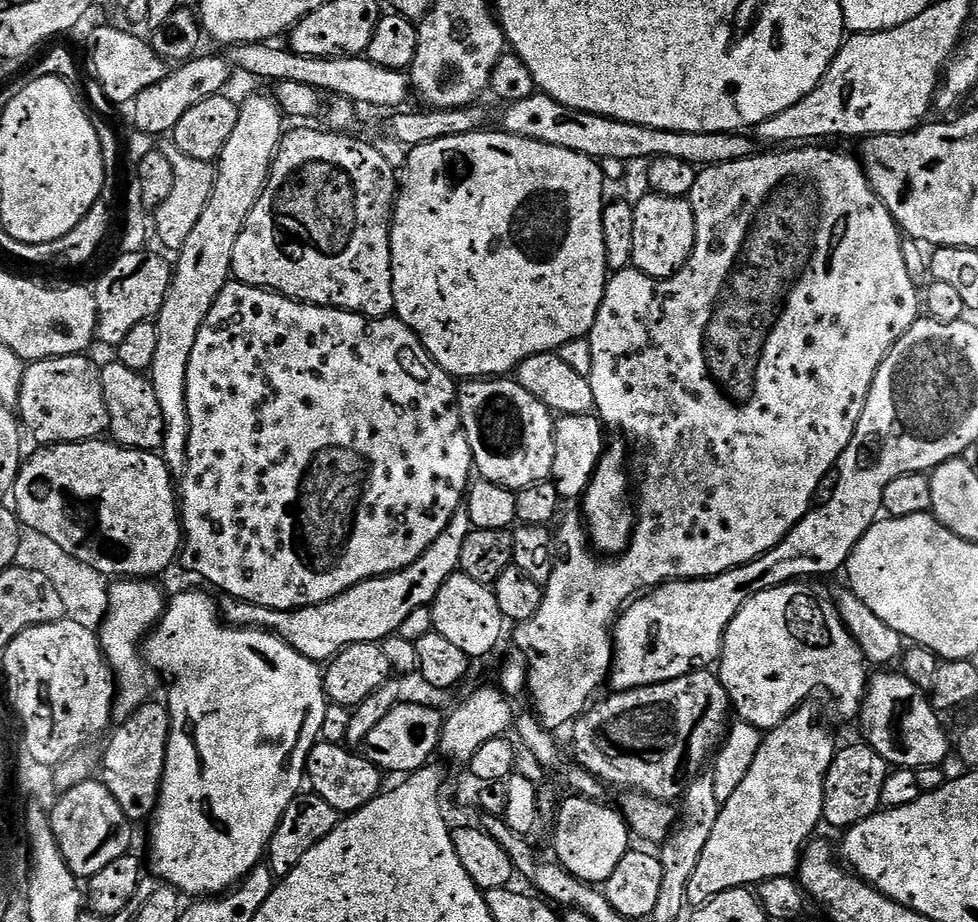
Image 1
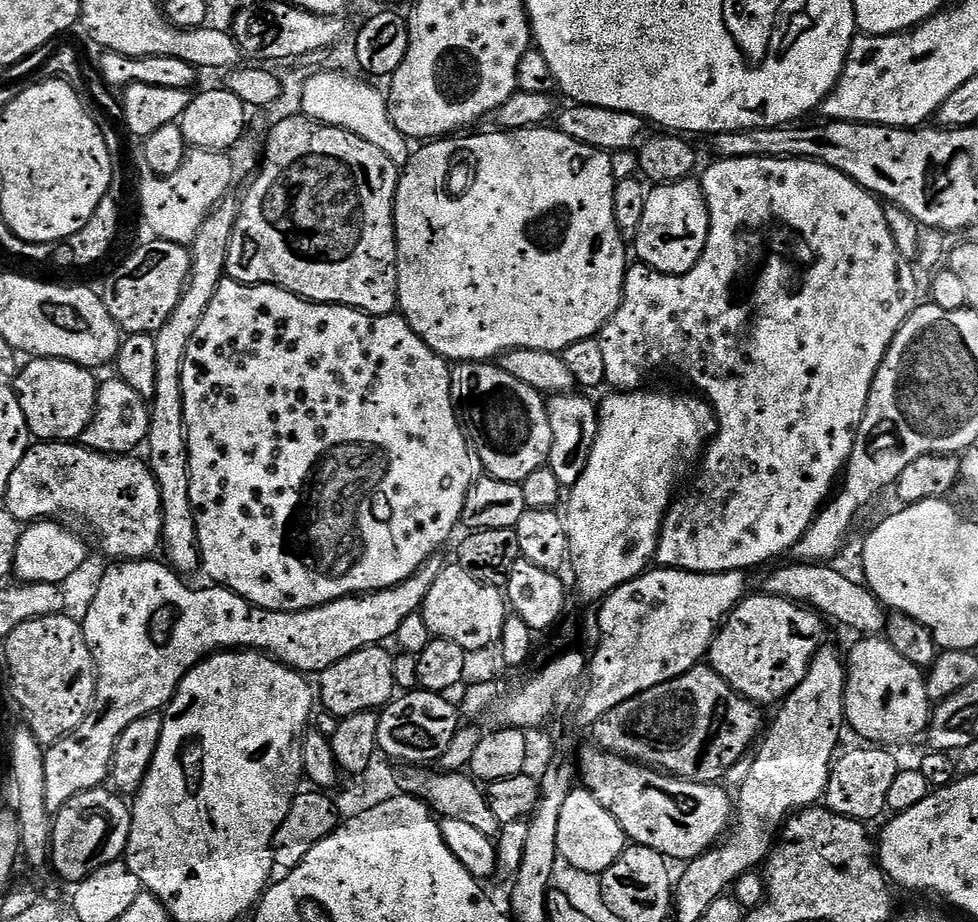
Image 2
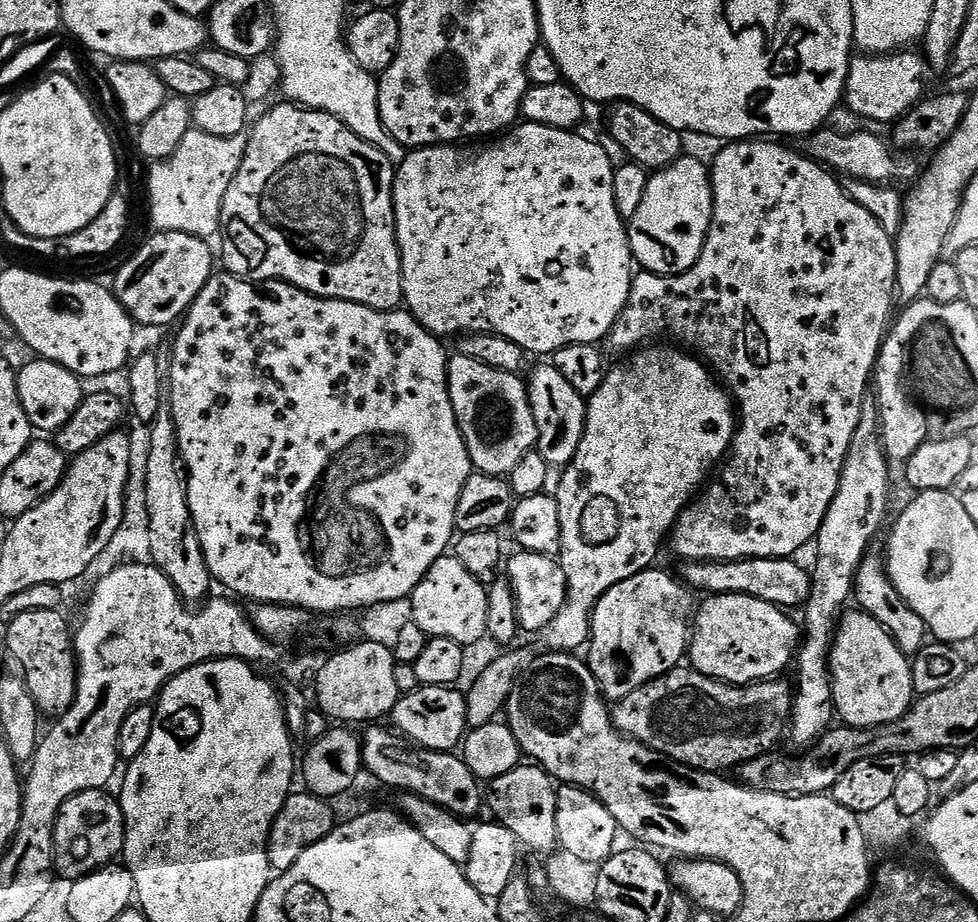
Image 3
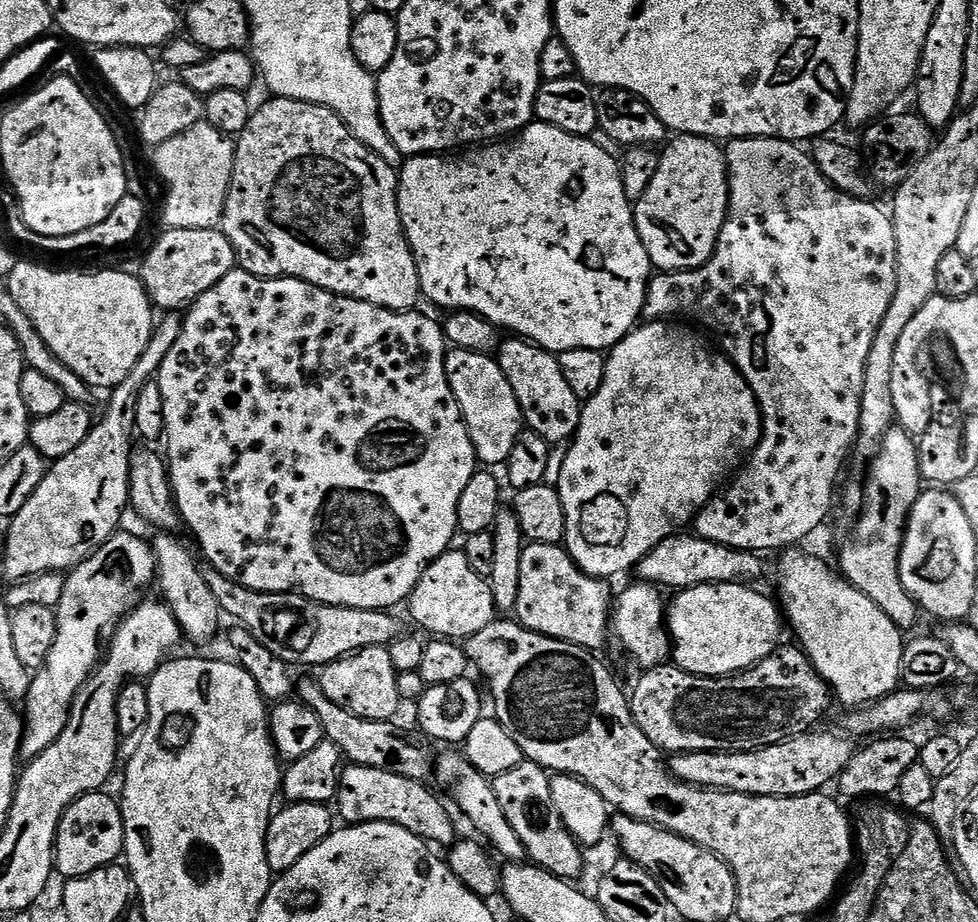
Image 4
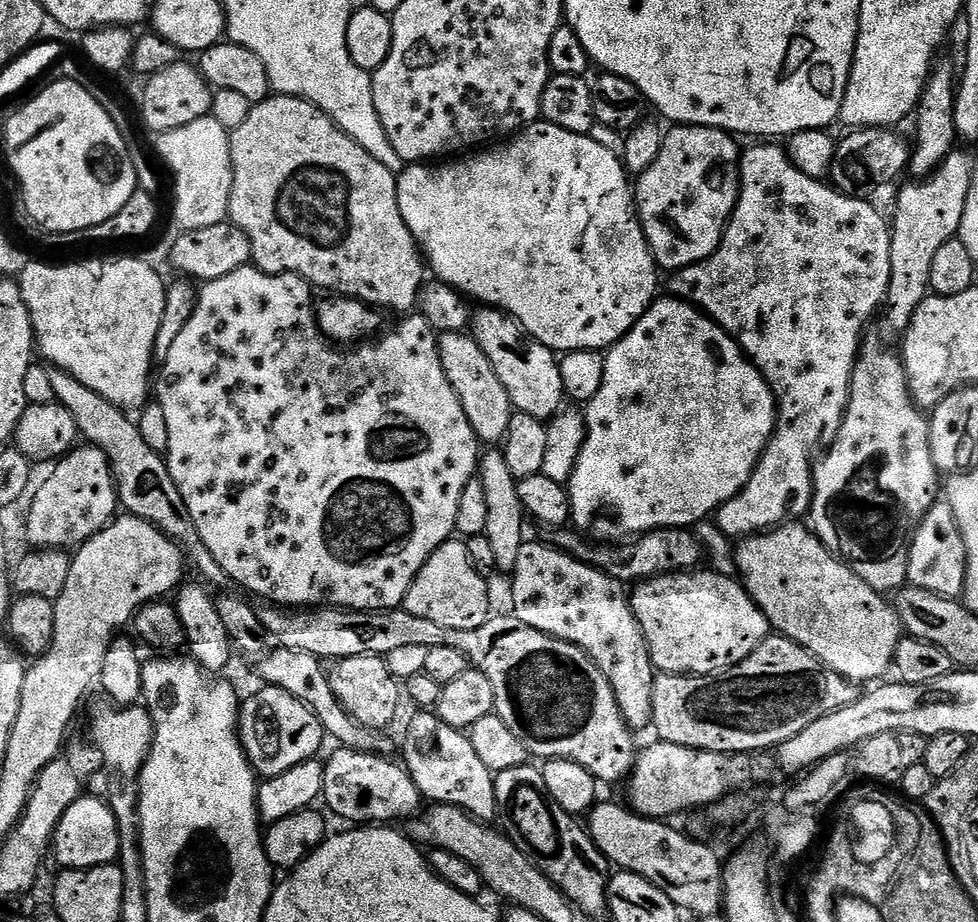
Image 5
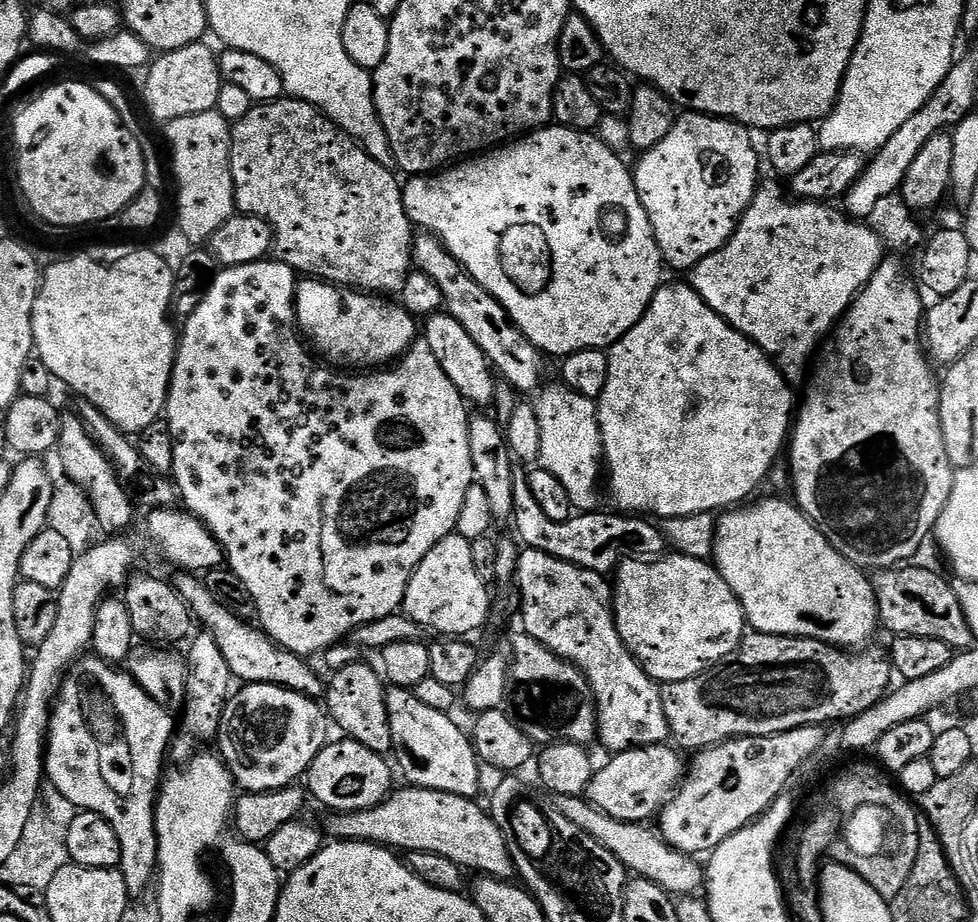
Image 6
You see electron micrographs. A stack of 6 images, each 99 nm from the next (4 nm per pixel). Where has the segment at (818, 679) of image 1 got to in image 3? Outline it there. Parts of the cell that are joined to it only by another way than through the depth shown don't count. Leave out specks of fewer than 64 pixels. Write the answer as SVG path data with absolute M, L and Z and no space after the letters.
M726 594L725 596L709 595L704 605L697 607L692 621L692 639L686 653L691 667L708 676L712 680L722 680L726 684L758 684L762 680L771 680L789 671L798 645L802 640L802 628L791 620L789 613L776 608L770 602L762 602L762 598L750 598L742 594Z

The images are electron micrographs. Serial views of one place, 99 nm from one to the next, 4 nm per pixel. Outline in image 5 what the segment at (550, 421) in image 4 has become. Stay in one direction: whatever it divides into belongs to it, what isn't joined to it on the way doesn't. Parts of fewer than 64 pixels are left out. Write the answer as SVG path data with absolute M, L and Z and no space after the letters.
M480 306L473 311L470 335L478 342L478 346L482 346L482 354L490 358L490 366L494 366L494 374L498 374L502 386L506 386L506 394L510 394L510 402L515 411L530 414L530 418L538 418L545 422L561 412L565 407L566 397L557 353L542 342L532 339L531 334L515 318L495 306Z

